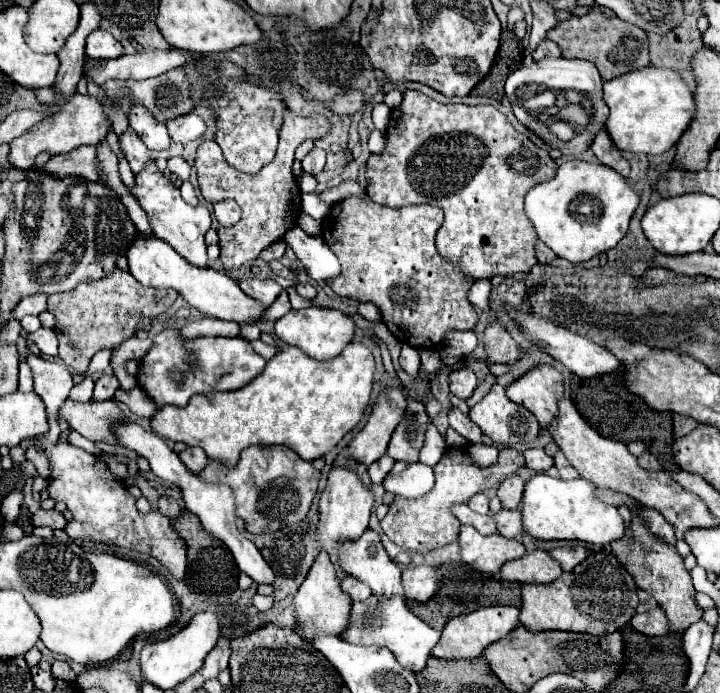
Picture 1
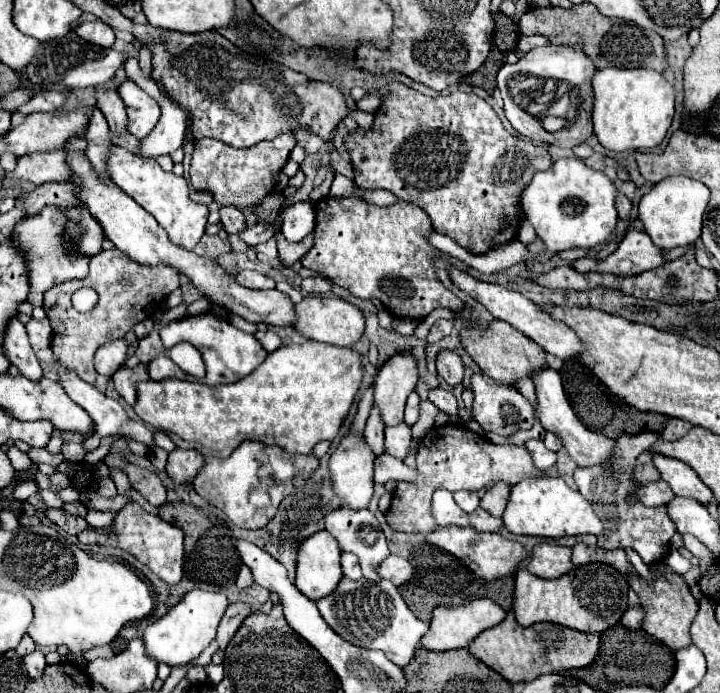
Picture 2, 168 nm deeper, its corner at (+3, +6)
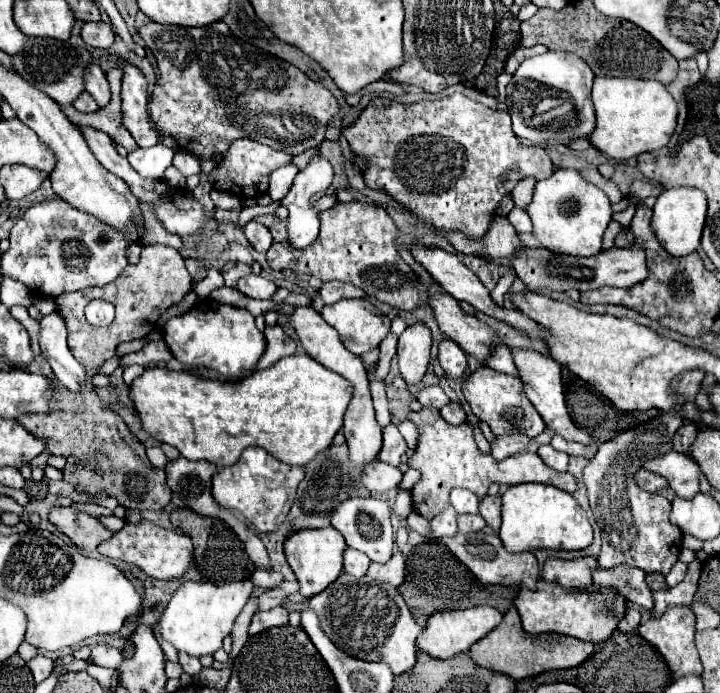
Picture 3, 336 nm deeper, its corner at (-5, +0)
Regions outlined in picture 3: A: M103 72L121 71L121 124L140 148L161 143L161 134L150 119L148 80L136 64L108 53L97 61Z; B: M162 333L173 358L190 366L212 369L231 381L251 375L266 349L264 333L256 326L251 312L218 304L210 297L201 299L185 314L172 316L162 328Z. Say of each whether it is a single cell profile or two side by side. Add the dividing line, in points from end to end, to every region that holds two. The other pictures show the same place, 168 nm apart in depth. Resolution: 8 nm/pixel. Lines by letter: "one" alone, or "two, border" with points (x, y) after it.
A: one
B: one

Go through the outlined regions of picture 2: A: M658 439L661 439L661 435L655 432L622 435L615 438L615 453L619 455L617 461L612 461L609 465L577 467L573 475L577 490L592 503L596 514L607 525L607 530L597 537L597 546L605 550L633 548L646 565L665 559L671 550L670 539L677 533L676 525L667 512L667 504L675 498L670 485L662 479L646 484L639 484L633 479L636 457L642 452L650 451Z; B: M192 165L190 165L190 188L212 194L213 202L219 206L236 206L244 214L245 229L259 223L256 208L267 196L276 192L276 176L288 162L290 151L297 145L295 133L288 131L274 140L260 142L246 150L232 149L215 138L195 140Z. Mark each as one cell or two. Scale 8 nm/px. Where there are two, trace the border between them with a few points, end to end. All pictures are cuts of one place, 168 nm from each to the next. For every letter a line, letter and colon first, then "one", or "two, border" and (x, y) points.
A: two, border (636, 482), (635, 495), (645, 505), (666, 507)
B: one

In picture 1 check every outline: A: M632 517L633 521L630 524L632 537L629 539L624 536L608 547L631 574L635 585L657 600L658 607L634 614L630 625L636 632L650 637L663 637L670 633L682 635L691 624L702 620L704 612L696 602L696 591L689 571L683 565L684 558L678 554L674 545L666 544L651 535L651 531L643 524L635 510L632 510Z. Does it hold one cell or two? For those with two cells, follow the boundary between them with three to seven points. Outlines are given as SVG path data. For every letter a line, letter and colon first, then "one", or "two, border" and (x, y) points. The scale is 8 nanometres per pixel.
A: two, border (658, 607), (661, 608), (669, 622), (670, 632)

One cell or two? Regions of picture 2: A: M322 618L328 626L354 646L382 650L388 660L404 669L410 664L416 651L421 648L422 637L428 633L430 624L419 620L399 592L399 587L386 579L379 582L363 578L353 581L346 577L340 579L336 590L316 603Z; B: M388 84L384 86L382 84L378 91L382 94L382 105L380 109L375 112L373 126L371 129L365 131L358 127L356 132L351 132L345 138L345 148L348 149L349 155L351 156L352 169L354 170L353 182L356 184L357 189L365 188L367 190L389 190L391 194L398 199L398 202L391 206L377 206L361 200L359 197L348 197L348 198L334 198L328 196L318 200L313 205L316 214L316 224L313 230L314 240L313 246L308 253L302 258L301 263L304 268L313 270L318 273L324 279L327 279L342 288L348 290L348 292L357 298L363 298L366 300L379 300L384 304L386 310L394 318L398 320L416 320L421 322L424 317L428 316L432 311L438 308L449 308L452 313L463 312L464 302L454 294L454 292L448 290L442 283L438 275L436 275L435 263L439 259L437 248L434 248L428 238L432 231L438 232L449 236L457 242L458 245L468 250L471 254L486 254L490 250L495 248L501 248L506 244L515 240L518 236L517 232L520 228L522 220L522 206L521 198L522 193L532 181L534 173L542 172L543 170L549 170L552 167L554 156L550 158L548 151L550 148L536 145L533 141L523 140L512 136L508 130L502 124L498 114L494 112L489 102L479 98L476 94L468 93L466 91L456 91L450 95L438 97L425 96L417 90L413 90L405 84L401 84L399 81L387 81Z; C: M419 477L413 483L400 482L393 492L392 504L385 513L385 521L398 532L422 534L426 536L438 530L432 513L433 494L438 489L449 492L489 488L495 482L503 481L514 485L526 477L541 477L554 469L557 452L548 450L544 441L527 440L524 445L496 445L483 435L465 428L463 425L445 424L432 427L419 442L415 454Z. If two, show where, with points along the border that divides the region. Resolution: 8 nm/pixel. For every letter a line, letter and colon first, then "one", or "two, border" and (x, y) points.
A: one
B: two, border (398, 199), (412, 201), (418, 205), (430, 218), (434, 230)
C: two, border (524, 445), (532, 462), (544, 473)

